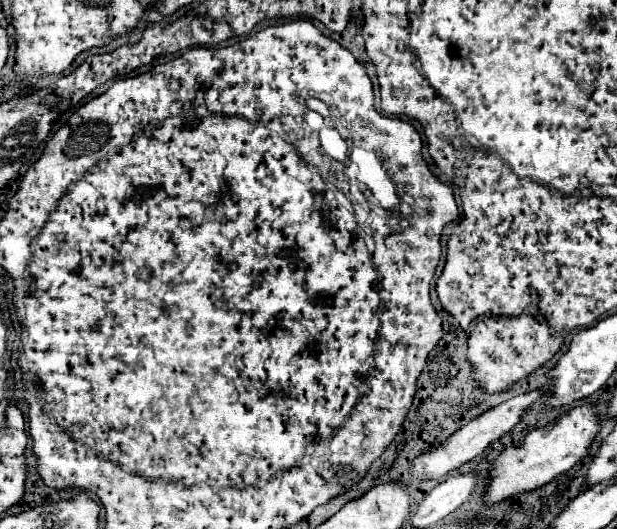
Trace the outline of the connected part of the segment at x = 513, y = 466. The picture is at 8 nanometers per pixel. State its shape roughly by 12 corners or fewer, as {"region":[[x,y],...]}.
{"region":[[589,404],[493,460],[485,504],[549,484],[599,432]]}

